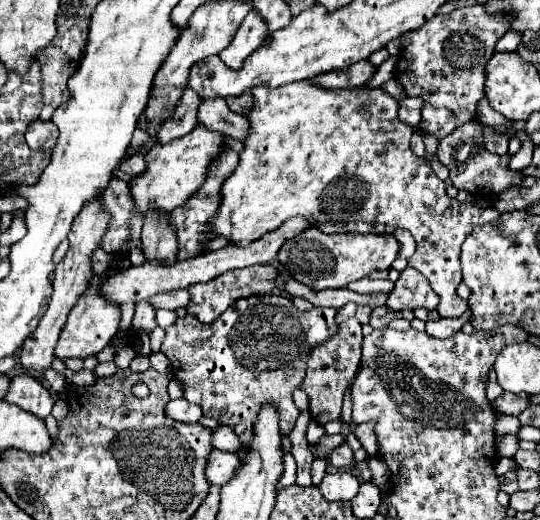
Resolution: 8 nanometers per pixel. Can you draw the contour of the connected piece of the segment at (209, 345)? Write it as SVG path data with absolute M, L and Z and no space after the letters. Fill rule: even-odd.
M256 295L252 297L250 305L248 299L238 299L210 325L196 321L192 315L178 317L176 323L166 329L162 353L170 359L176 379L182 383L184 397L190 403L200 405L206 417L216 419L220 425L228 425L246 445L252 437L252 421L256 421L256 409L260 409L260 401L264 401L264 397L272 397L276 405L280 405L280 429L284 429L284 435L292 431L300 413L292 403L292 391L298 389L304 381L308 353L334 337L336 331L338 323L334 307L314 307L310 311L278 309L278 295Z

